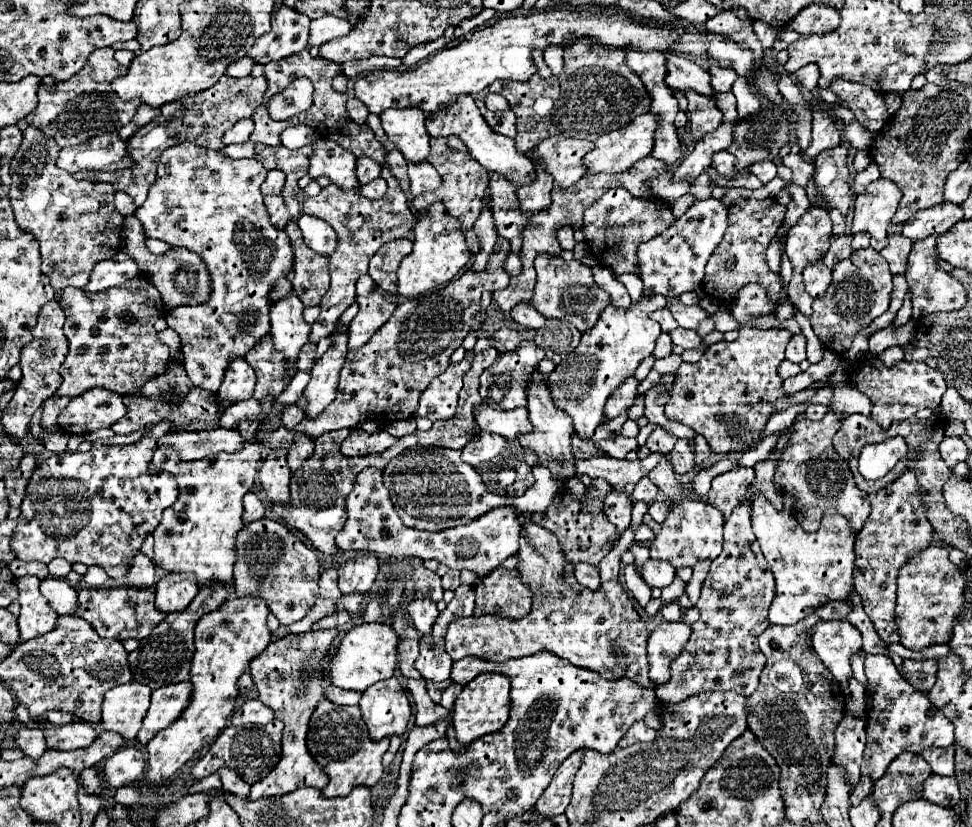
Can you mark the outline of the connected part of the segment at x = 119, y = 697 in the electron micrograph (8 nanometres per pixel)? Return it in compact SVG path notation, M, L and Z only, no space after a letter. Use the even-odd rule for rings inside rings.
M129 681L113 687L103 699L101 727L105 731L119 733L127 743L135 741L141 721L149 709L151 689L137 681Z

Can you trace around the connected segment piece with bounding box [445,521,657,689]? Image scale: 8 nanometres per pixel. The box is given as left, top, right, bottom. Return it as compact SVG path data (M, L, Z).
M531 521L523 523L519 551L517 551L517 573L521 579L533 585L533 607L527 617L511 621L499 617L463 617L449 623L445 635L445 651L453 661L467 655L503 663L511 657L527 657L539 651L555 653L569 663L591 669L603 679L627 677L643 689L655 689L657 683L649 679L647 661L647 627L635 611L633 599L619 581L601 583L597 591L591 591L577 583L573 563L565 559L559 539L549 531Z

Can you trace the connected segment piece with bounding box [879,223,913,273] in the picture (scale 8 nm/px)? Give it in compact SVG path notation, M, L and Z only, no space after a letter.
M891 223L889 225L889 243L885 249L881 249L879 253L885 257L885 261L889 263L891 273L905 273L905 261L909 255L909 249L913 245L911 239L901 235L901 227L903 223Z

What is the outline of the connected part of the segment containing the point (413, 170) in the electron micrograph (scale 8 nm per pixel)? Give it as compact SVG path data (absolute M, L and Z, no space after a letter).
M431 163L425 165L409 165L409 181L411 181L411 195L423 195L441 187L441 175Z

